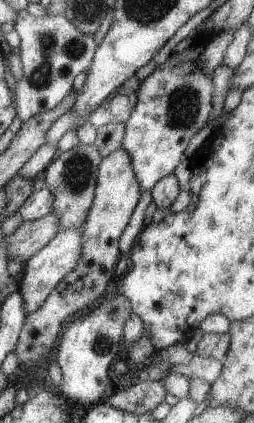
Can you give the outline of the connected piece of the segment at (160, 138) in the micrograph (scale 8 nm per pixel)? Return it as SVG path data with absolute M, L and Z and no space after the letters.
M196 60L177 64L165 62L141 81L137 104L126 122L122 147L133 160L142 192L152 192L160 180L177 170L193 136L210 122L213 96L216 96L213 78L203 74Z

